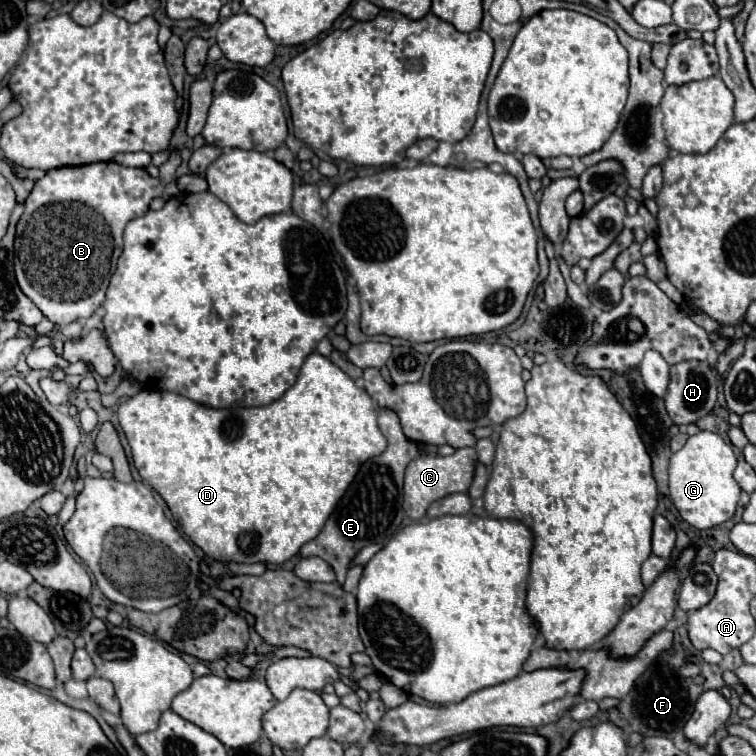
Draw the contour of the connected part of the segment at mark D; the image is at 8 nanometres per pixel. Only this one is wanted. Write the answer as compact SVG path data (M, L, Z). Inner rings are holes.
M313 352L311 356L307 356L307 360L303 362L301 372L297 376L297 382L285 392L283 398L279 398L277 402L271 402L269 406L215 410L215 408L201 406L193 400L187 400L185 396L175 394L175 392L141 390L139 394L135 394L135 396L127 398L123 404L119 404L119 424L121 424L121 428L127 436L127 442L131 446L135 468L139 470L141 478L147 484L151 484L161 494L161 498L167 502L167 506L169 506L175 522L183 530L183 534L193 544L197 544L209 558L225 560L225 562L239 562L239 564L253 564L253 562L283 564L283 562L291 560L293 556L297 556L299 548L305 542L313 540L321 532L327 516L333 512L333 508L337 506L337 502L341 500L345 490L349 488L351 480L359 472L359 466L365 460L383 454L387 448L387 440L377 426L377 410L375 410L371 396L363 388L359 388L343 370L339 370L329 358L321 356L319 352Z

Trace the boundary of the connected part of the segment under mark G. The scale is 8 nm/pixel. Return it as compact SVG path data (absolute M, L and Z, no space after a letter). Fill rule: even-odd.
M697 432L689 436L687 444L671 456L668 471L669 494L671 502L679 510L681 518L695 528L711 528L723 524L735 514L741 488L733 480L733 470L737 466L737 458L733 446L725 442L715 432Z

